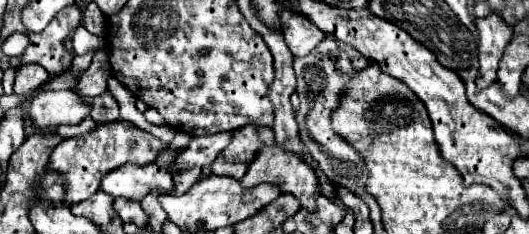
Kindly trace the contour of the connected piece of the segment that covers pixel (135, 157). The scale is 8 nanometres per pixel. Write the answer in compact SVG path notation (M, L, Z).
M105 123L105 125L97 125L91 133L83 135L83 137L73 137L73 139L63 139L51 153L51 169L55 169L55 173L59 173L65 181L65 197L63 203L65 205L75 205L79 201L85 201L87 197L91 197L99 187L101 187L101 179L125 165L125 163L153 163L157 159L157 155L161 151L165 151L167 145L159 139L155 139L149 133L143 133L141 129L137 129L131 123Z

